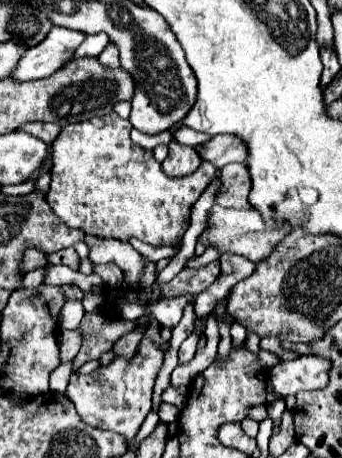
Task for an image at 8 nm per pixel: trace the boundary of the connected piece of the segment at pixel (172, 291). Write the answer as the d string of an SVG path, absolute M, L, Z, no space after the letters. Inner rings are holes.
M214 261L214 263L210 263L206 267L200 267L200 269L182 269L172 279L172 283L166 283L162 287L162 295L164 297L198 295L206 287L210 287L210 283L216 281L218 275L220 275L220 261Z

